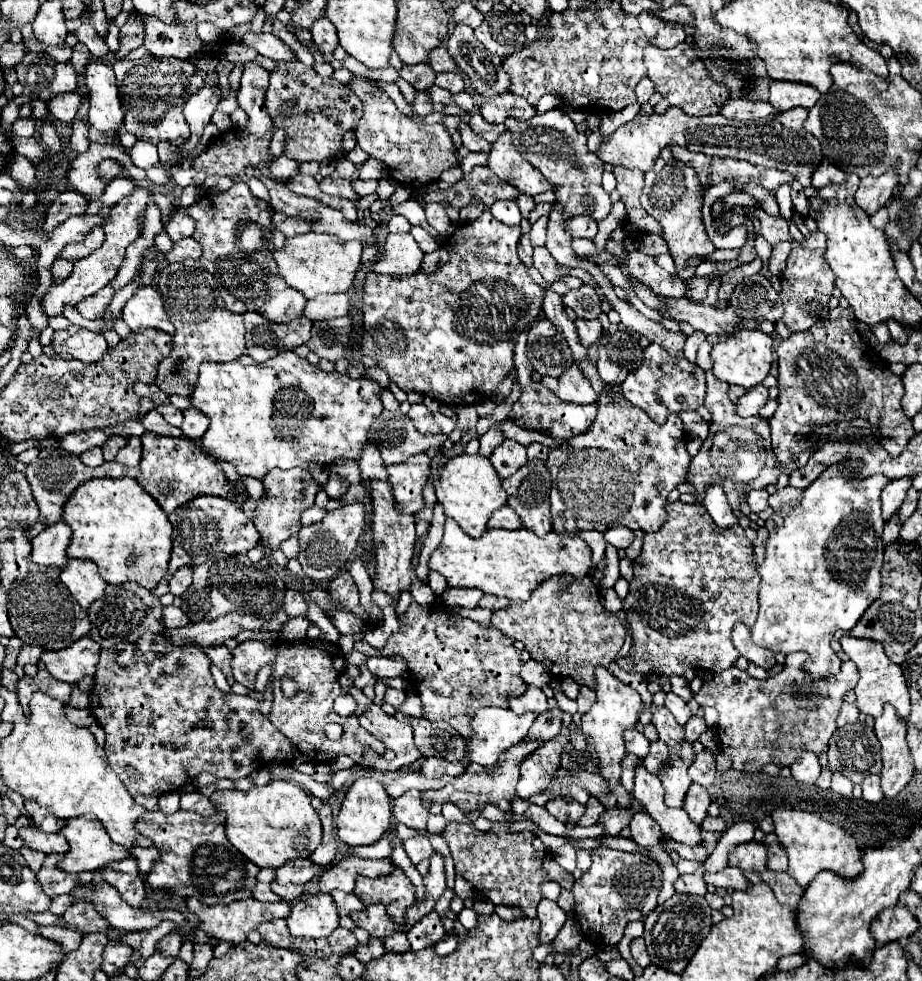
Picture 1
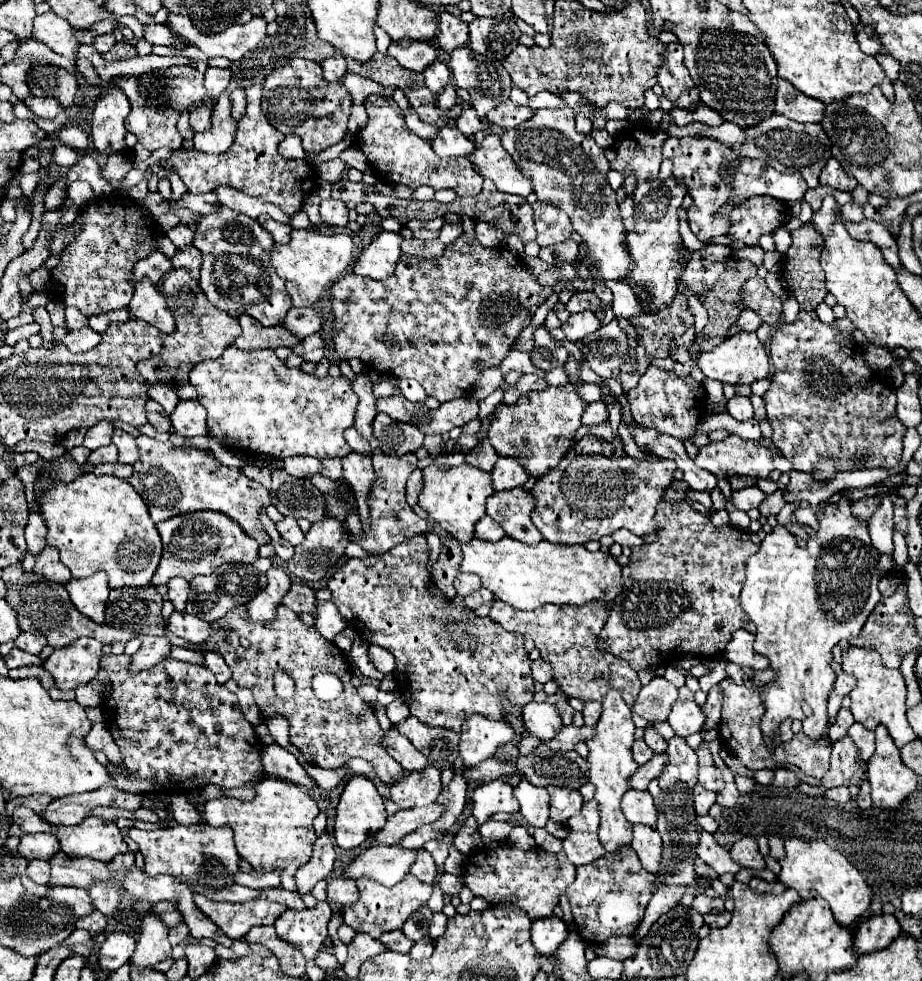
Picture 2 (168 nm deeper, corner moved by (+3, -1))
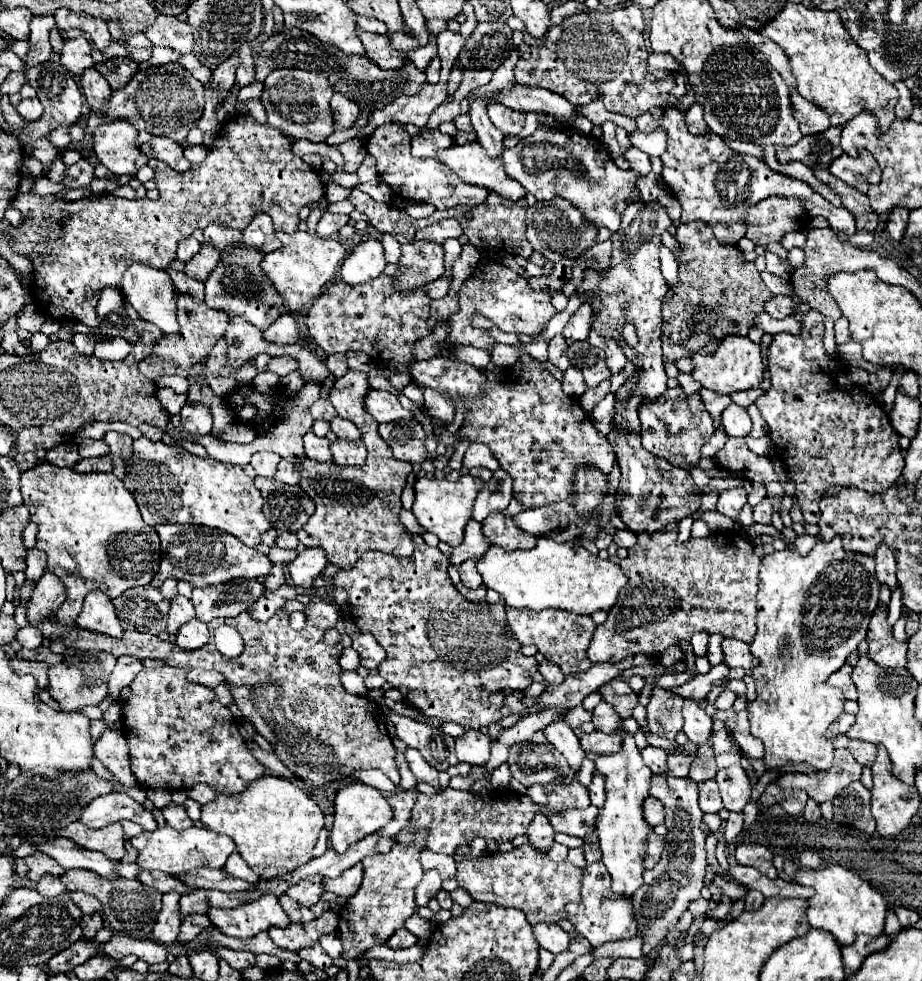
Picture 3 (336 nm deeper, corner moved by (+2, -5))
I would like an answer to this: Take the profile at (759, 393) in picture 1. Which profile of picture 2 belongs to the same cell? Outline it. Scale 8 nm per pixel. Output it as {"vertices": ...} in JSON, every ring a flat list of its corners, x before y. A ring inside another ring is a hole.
{"vertices":[[734,396,734,398,730,398,728,400,728,414,734,420,750,420,752,414,754,414,750,398,746,398,746,396]]}

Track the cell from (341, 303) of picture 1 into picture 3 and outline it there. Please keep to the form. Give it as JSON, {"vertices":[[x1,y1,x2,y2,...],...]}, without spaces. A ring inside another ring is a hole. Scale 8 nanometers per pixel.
{"vertices":[[283,314,265,330,265,338,277,344,297,344,301,338,301,330,291,314]]}

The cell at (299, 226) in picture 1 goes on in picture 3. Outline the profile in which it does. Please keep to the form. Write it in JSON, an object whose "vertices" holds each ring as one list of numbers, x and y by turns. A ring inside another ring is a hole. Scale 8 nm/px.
{"vertices":[[259,212,253,216,251,224,243,230,243,242,261,252,271,252,281,246,281,242,275,236,275,230,273,230,271,216,265,212]]}

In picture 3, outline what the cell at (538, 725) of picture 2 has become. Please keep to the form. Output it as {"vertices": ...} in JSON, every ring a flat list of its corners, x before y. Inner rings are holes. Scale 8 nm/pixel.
{"vertices":[[559,720,555,724,549,724,543,732,545,732,545,738,567,758,571,768,575,768,575,772,577,772,585,758,585,752,581,752,579,738,571,730,571,726,567,726,563,720]]}

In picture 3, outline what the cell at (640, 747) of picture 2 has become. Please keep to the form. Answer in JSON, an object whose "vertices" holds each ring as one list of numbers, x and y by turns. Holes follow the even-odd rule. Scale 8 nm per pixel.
{"vertices":[[647,746,647,748,641,750,641,756,643,756,645,764,653,770,653,774,661,774,661,772,665,772,665,756,667,756,665,750]]}

